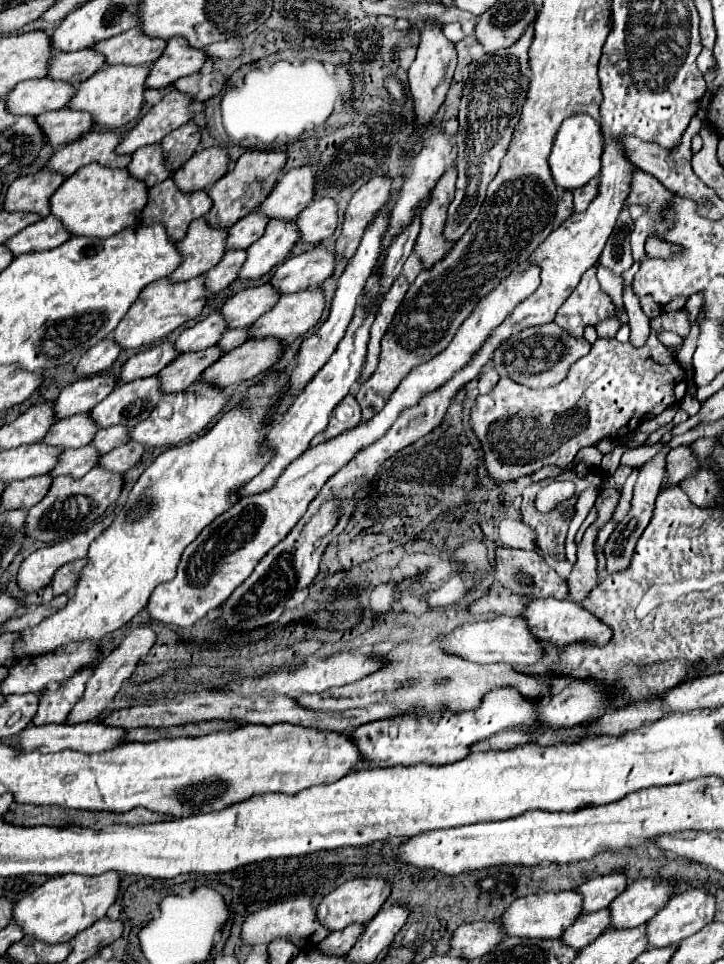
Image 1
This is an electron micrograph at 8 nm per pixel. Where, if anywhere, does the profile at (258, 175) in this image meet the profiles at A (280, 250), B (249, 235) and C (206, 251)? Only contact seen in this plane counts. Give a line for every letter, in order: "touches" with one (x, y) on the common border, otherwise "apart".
A: apart
B: touches (240, 218)
C: touches (212, 226)

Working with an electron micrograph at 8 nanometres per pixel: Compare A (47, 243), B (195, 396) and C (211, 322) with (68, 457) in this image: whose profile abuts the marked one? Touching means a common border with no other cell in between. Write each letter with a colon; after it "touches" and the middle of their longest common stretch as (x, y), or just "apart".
A: apart
B: apart
C: apart

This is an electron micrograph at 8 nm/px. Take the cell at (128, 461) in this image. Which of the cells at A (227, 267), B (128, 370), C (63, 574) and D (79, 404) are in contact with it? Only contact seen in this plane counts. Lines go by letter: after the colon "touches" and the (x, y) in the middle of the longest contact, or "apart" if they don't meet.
A: apart
B: apart
C: apart
D: apart

